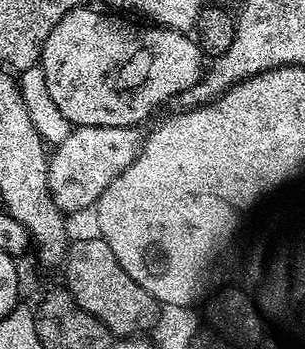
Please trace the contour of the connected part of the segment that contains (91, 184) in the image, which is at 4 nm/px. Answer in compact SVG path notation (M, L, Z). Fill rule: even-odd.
M76 125L68 132L67 138L50 150L47 159L47 187L51 192L51 203L58 207L64 215L79 213L82 209L90 210L99 196L103 194L105 187L112 179L120 174L139 154L139 148L143 145L144 134L135 127L122 129L121 127L89 127L88 125Z

